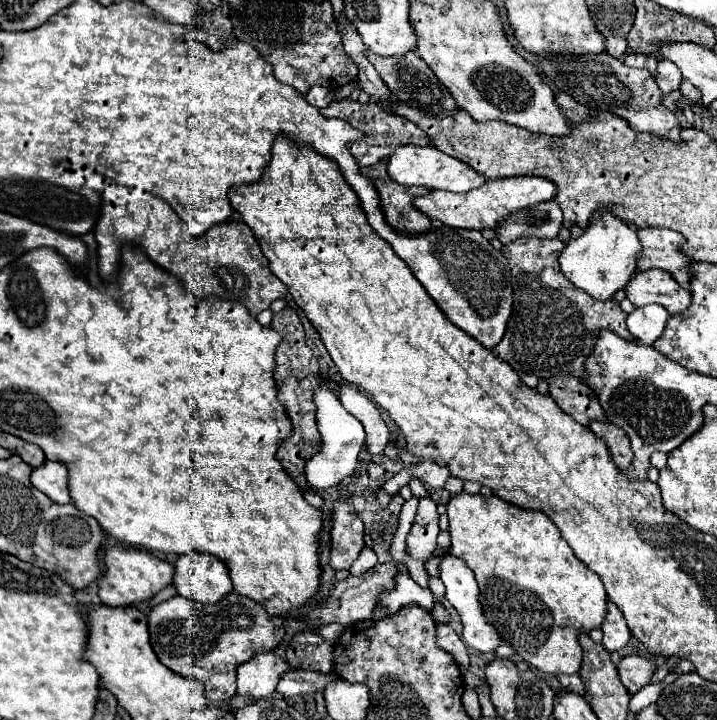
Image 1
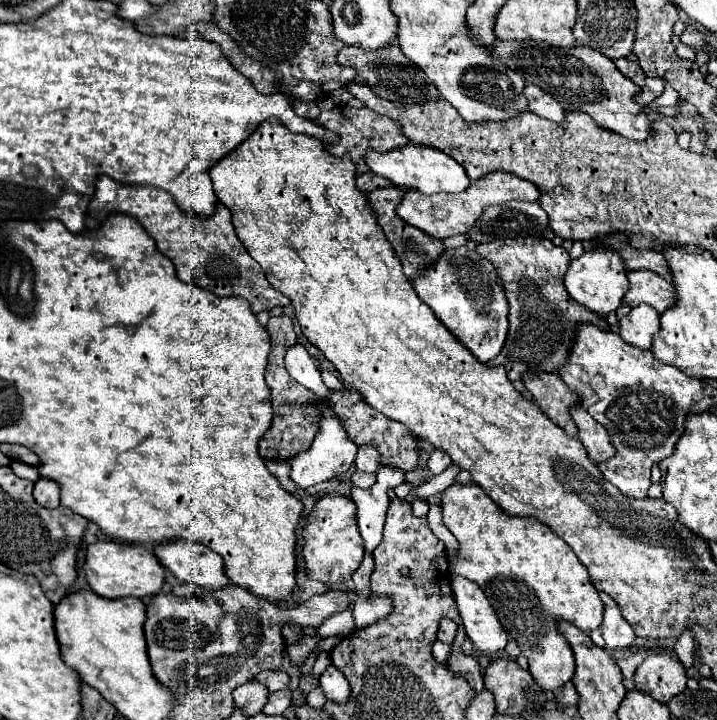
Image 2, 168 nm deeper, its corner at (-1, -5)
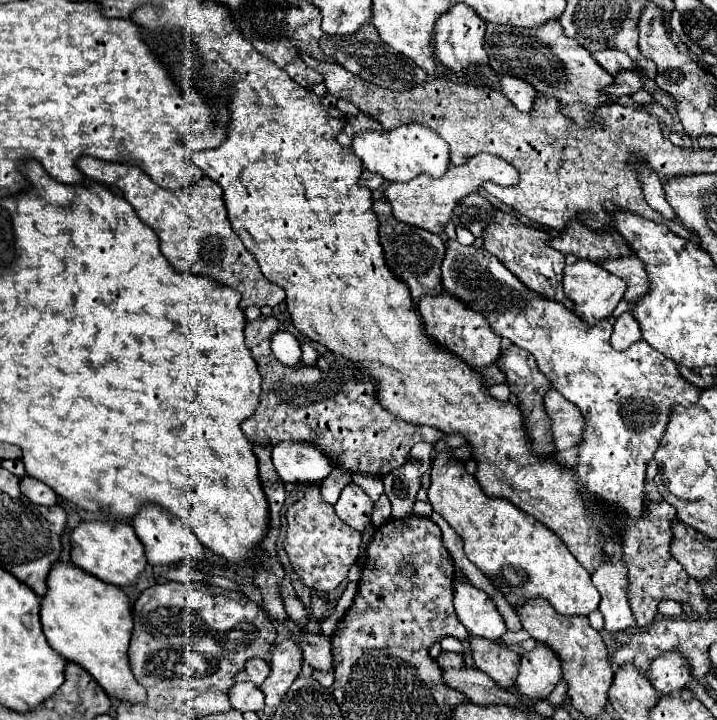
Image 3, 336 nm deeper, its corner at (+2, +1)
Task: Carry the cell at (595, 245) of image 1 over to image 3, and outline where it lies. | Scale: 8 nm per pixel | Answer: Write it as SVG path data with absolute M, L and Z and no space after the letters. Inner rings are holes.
M579 259L577 263L565 267L563 287L565 287L565 295L575 305L573 313L579 319L583 319L587 325L607 319L613 313L613 309L617 307L617 303L623 299L623 291L625 291L625 283L619 277L601 269L601 265L597 265L593 261L585 261L585 259Z

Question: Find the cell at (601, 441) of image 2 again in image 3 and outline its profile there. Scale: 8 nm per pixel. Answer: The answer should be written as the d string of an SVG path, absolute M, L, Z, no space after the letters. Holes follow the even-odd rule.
M555 389L545 393L543 407L551 419L551 435L555 447L563 451L577 445L581 439L581 425L585 425L581 411L573 403L565 401L565 397L561 397Z

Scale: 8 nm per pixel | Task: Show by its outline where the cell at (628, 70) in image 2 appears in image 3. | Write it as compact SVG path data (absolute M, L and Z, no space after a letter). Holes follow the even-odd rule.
M605 49L605 51L599 51L599 53L591 53L591 57L611 75L619 73L621 69L633 69L633 61L617 49Z

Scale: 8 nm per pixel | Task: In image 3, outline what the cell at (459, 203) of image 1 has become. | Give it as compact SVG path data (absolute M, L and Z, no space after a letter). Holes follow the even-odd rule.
M479 153L479 155L469 157L463 165L449 165L445 175L441 177L431 177L427 173L421 173L407 183L389 183L383 189L383 199L391 203L393 215L397 221L413 225L413 227L421 227L425 231L439 235L443 233L445 223L451 219L453 209L457 207L457 201L469 193L475 193L485 181L493 181L503 187L517 185L517 171L507 161L495 155Z

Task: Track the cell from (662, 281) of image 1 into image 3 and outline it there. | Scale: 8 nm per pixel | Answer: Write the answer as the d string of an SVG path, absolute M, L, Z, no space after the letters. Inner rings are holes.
M633 255L631 257L617 257L617 259L597 261L597 263L601 263L603 269L621 277L627 283L625 295L623 295L625 301L635 303L637 297L641 297L649 291L649 277L647 277L645 267L641 265L641 261L637 257L633 257Z

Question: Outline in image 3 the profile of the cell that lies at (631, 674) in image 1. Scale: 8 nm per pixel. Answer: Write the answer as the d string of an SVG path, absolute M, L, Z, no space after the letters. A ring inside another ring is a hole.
M663 653L653 661L647 677L659 693L673 693L683 689L691 679L691 665L683 653Z

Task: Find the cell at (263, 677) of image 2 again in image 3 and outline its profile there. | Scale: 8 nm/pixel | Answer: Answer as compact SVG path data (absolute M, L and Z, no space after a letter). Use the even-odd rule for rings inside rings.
M249 659L245 663L245 667L235 675L235 681L251 681L255 685L261 685L265 681L265 677L269 675L269 665L263 659Z

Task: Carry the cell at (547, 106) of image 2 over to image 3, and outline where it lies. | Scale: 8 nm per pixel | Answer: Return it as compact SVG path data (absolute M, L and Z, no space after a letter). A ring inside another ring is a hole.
M503 75L499 77L499 85L503 95L519 109L519 111L529 111L533 105L533 99L537 97L537 91L527 83L527 81L519 81L517 77L509 77Z

